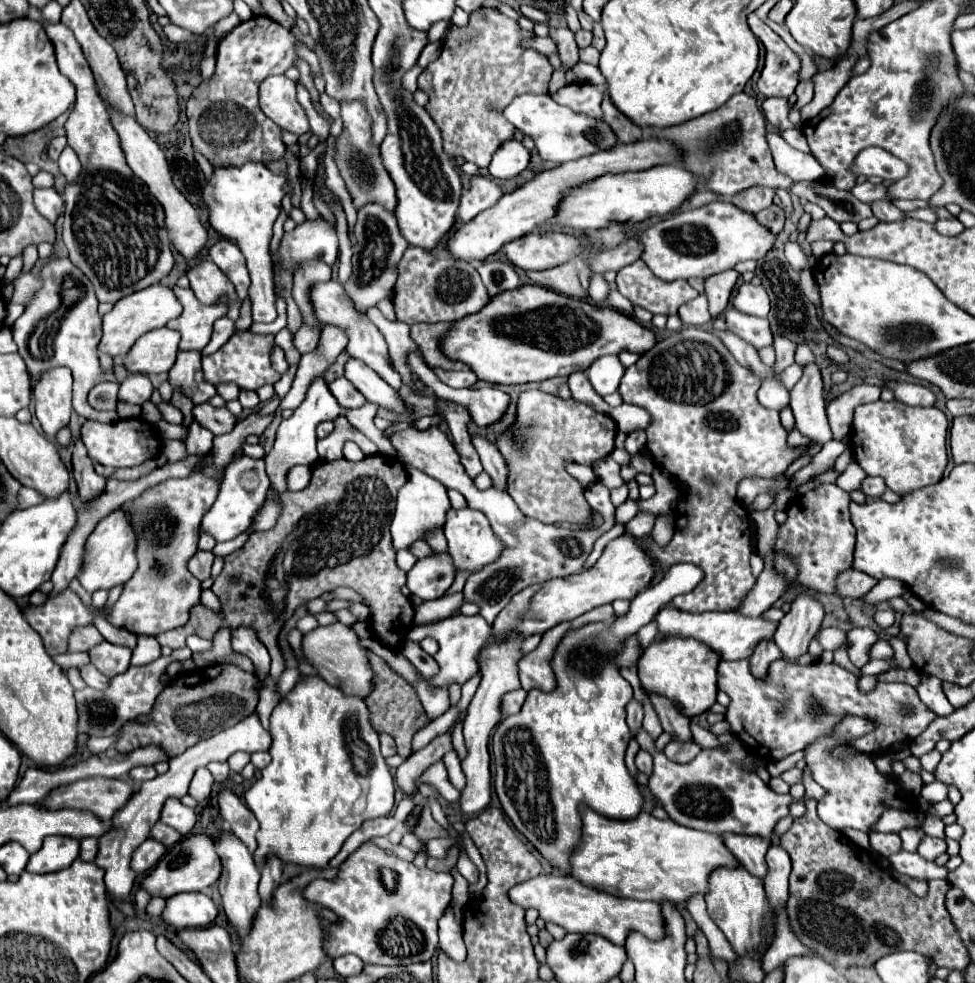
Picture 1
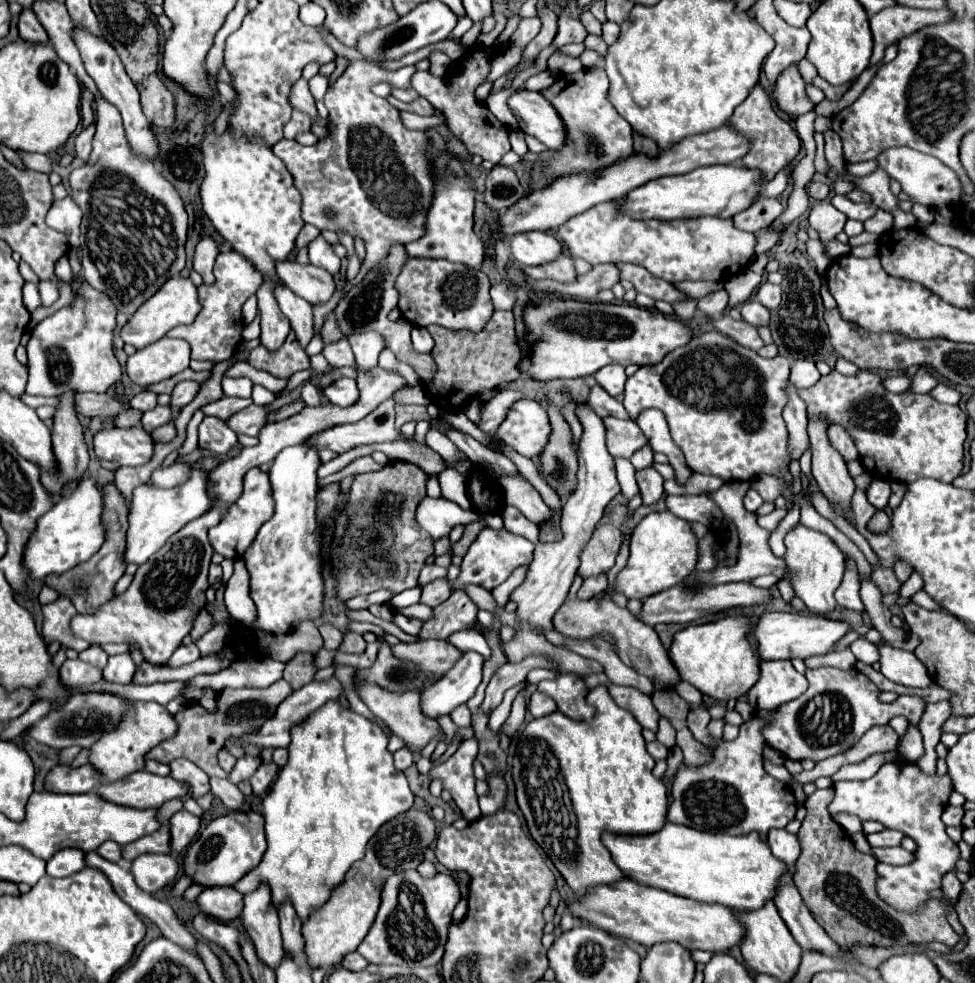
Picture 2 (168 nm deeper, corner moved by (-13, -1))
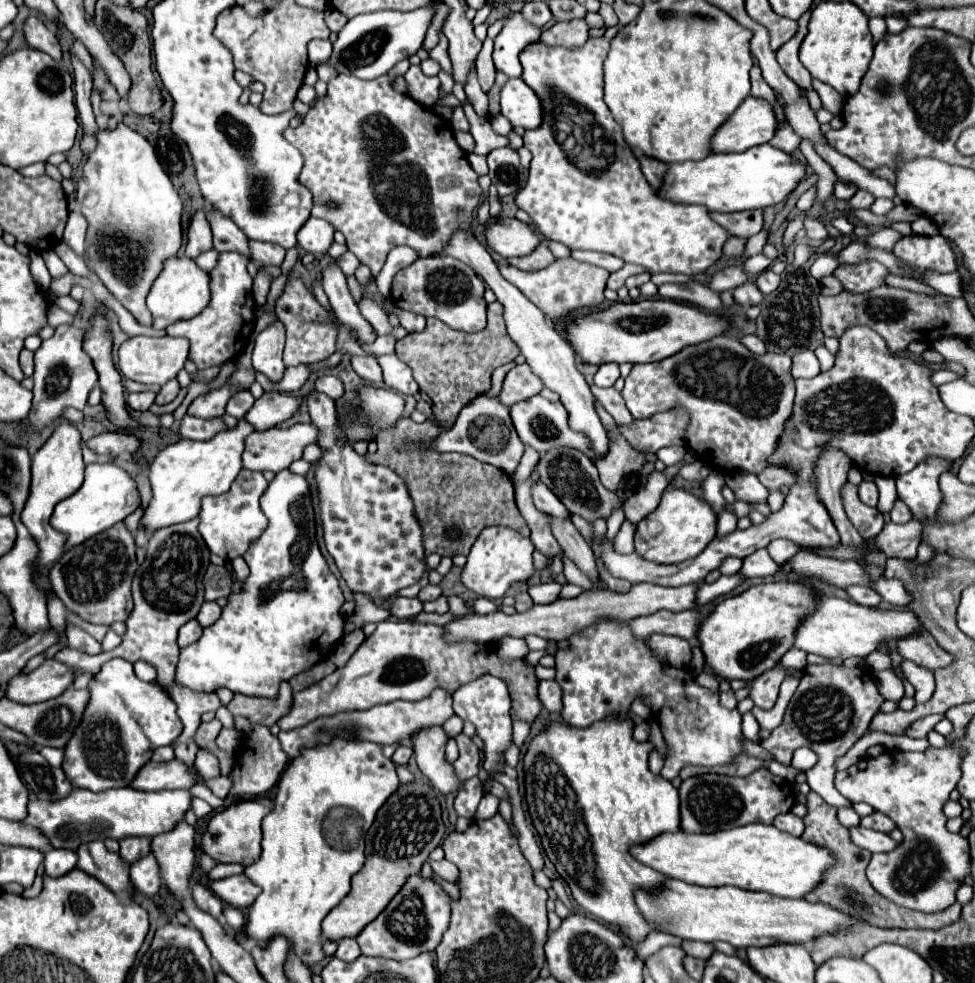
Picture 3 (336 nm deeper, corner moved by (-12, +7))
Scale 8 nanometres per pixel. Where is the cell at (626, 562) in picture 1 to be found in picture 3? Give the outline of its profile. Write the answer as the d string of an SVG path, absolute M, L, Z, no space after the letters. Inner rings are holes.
M666 490L654 512L642 518L636 526L634 548L644 560L656 564L680 564L698 556L716 536L716 514L712 508L684 490Z

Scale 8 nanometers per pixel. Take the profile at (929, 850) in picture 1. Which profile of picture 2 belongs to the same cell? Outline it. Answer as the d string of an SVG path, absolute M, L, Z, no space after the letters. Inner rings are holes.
M899 762L884 764L878 772L867 780L849 780L834 783L835 798L829 804L829 812L851 812L861 820L879 820L883 826L901 830L905 836L917 842L915 860L907 866L887 866L877 864L877 892L879 898L895 906L901 912L917 912L931 896L929 892L941 888L941 878L947 872L957 870L959 848L947 836L941 814L953 792L949 776L925 774L914 763L903 766Z

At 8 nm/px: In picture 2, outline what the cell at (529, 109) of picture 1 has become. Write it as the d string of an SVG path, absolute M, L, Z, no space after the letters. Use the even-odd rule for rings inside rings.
M529 90L513 92L509 98L509 110L515 114L519 128L543 142L549 150L559 150L565 142L565 128L551 104L539 94Z

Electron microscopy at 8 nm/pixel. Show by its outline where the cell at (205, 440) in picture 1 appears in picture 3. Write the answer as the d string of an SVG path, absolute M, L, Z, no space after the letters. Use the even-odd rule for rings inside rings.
M184 416L182 424L180 424L182 438L190 438L190 440L208 440L208 438L214 438L218 432L224 432L224 430L228 430L228 426L224 424L222 418L200 420L200 418Z

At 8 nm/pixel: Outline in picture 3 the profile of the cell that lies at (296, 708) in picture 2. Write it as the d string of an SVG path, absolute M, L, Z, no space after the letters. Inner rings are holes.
M384 620L378 622L376 632L368 636L346 662L346 666L340 668L340 674L330 674L308 688L294 692L290 712L284 714L276 724L280 730L294 730L320 716L368 710L376 704L388 704L394 700L422 700L438 686L454 692L458 686L482 676L484 672L502 678L508 684L512 696L512 716L518 716L526 722L532 722L538 716L542 708L536 696L538 680L534 676L534 668L526 660L512 660L504 664L498 660L494 646L490 652L486 652L486 646L476 644L448 646L442 640L440 626L412 624L408 620Z

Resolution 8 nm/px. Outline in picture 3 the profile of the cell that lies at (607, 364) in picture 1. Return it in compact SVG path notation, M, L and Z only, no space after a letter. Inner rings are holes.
M602 364L598 372L594 374L594 384L596 386L614 386L614 382L620 378L618 364Z

